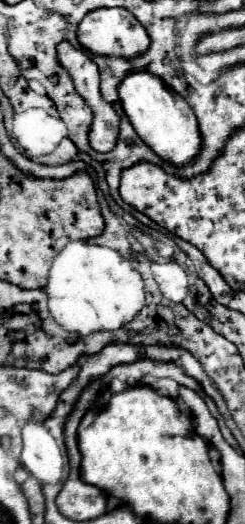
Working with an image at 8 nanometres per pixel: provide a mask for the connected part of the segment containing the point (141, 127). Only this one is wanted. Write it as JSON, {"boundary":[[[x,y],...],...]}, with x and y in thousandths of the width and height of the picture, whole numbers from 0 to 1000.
{"boundary":[[[600,134],[527,137],[486,156],[478,172],[486,172],[494,202],[527,233],[543,237],[551,252],[649,302],[747,317],[771,313],[812,294],[820,256],[780,202],[714,172],[698,172],[649,145]]]}

